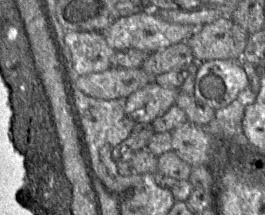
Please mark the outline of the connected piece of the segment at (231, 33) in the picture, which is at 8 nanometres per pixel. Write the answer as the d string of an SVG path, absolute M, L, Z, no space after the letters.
M220 19L196 29L186 41L196 62L242 60L248 34L229 19Z

